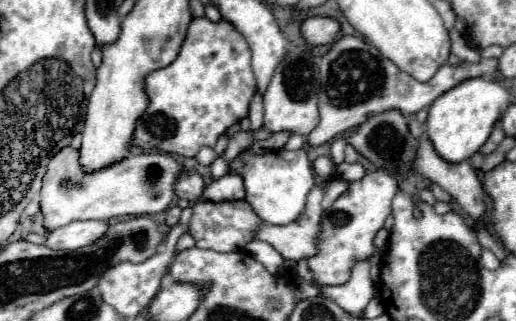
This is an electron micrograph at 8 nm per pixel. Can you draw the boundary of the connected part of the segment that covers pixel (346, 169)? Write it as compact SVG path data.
M340 164L340 166L336 166L336 178L340 178L340 180L360 180L362 176L364 176L364 168L362 168L362 164Z

